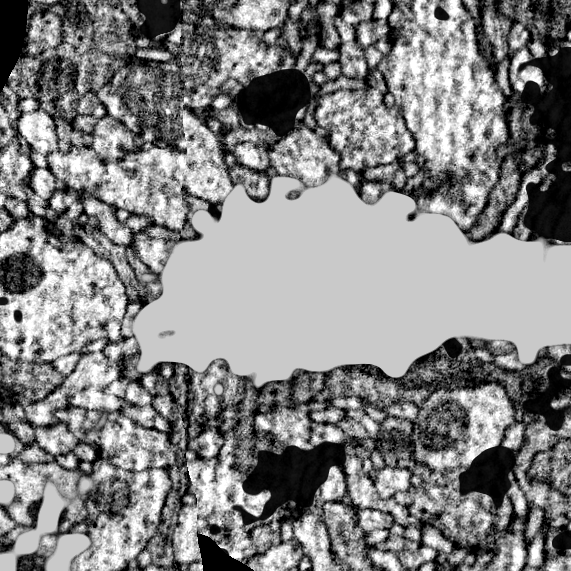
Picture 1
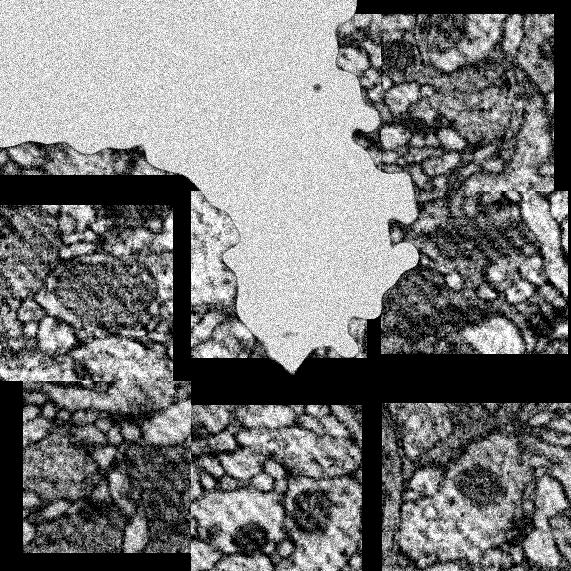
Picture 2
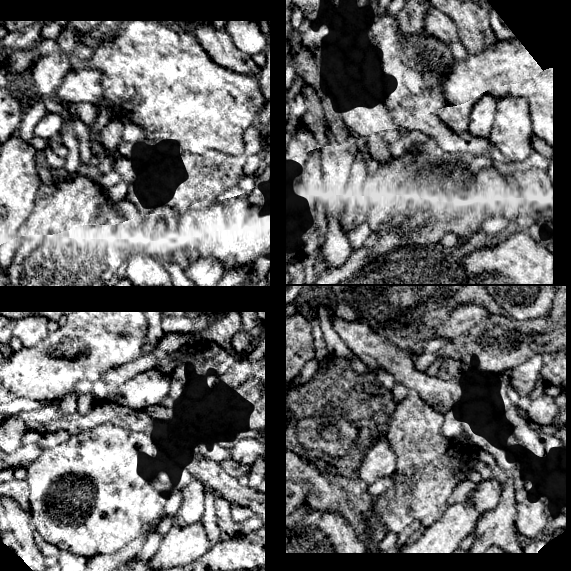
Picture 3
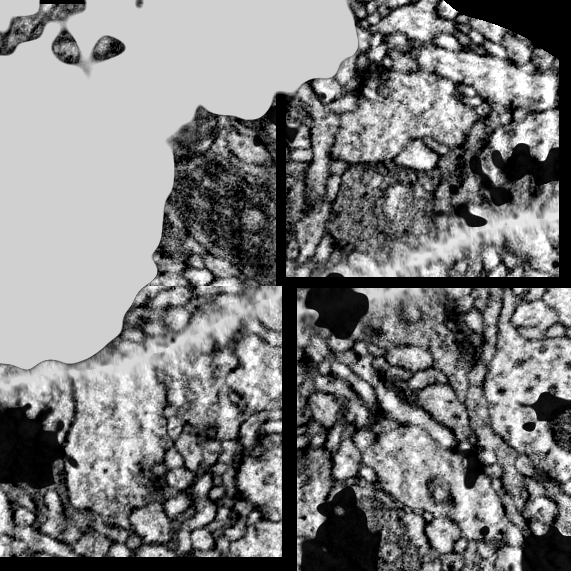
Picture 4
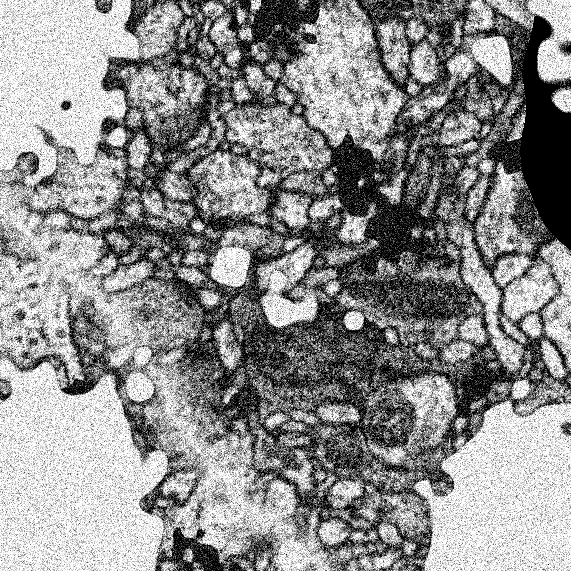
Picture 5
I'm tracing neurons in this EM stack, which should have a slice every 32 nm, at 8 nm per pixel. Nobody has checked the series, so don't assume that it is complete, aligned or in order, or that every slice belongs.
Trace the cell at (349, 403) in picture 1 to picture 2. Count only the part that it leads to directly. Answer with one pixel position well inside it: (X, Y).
(540, 418)

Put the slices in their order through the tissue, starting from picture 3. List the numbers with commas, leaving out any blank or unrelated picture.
3, 4, 5, 2, 1

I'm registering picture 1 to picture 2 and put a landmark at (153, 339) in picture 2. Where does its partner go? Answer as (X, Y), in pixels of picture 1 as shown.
(206, 112)

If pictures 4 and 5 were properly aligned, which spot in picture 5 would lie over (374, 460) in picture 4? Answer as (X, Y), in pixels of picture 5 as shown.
(112, 167)

